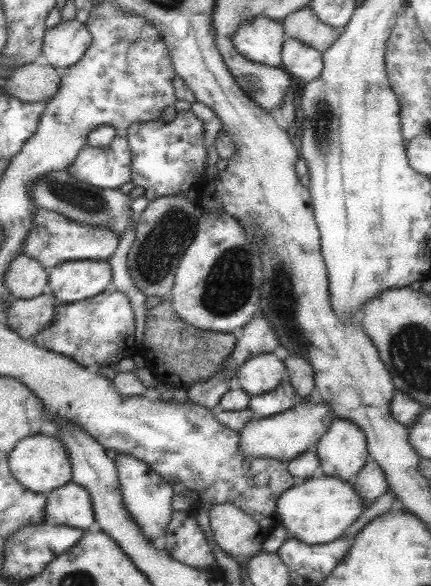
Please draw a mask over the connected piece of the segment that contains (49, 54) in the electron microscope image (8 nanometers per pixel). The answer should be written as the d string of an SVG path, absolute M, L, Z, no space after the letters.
M80 18L46 28L41 41L41 57L50 66L64 69L77 63L90 43L90 33Z

